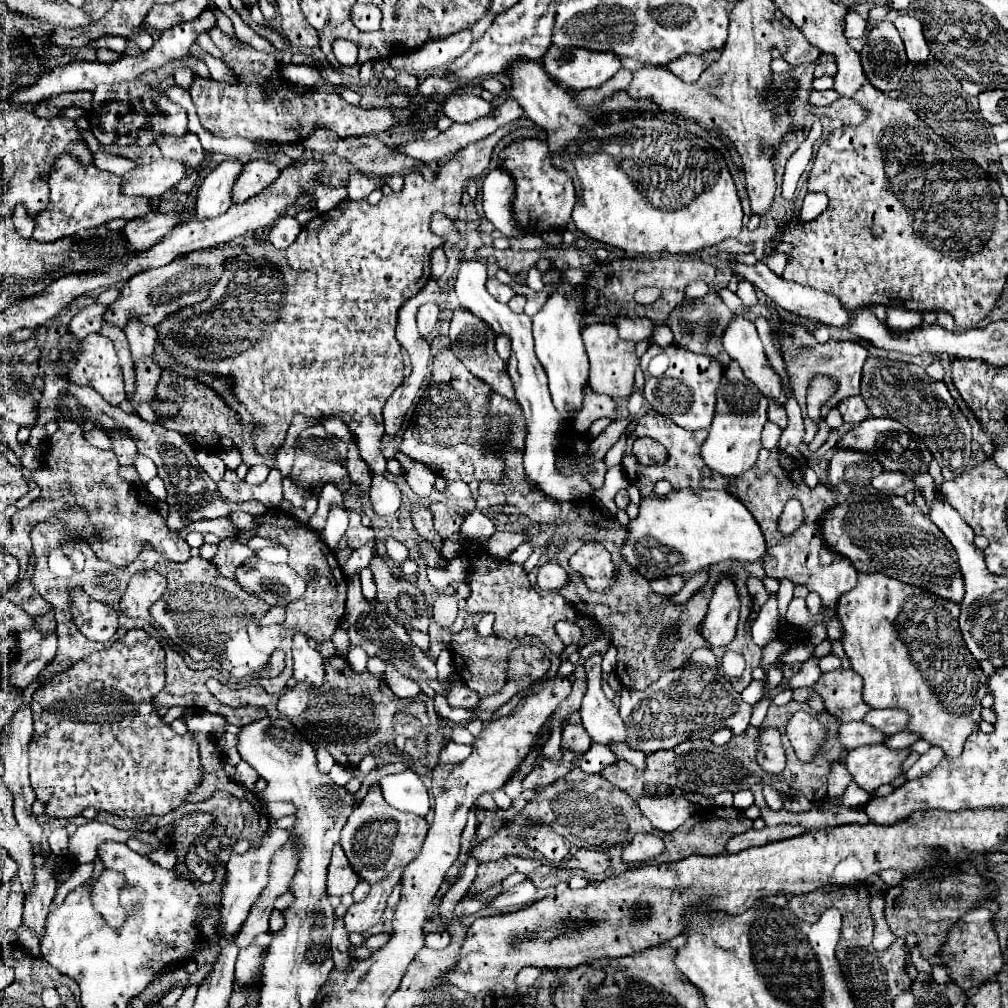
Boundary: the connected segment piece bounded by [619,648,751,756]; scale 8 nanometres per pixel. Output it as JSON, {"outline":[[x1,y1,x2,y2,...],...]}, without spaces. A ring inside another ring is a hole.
{"outline":[[699,648,691,654,691,658,687,660,687,664,683,668,667,672,657,682,653,682,649,688,645,688,641,692,623,688,621,700,619,700,619,716,627,730,625,744,631,750,641,750,643,754,649,756,661,748,673,748,675,744,679,744,687,738,709,738,715,730,721,730,721,728,729,728,733,734,743,734,745,728,749,726,751,706,745,704,741,698,735,698,735,692,733,692,729,680,725,676,721,676,717,670,715,654,711,652,711,648]]}

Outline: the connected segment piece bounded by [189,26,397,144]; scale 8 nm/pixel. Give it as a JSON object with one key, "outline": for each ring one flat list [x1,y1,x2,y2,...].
{"outline":[[219,26,211,28,207,34,225,54,223,62,237,78,237,82,231,84,215,78,193,76,193,82,189,86,203,128,215,136,241,136,269,144,299,144,319,128,333,130,339,138,345,140,349,136,363,136,397,126,387,108,363,110,361,106,351,106,339,96,329,96,315,88,297,92,281,78,281,60,277,54,259,52,237,36,225,34]]}

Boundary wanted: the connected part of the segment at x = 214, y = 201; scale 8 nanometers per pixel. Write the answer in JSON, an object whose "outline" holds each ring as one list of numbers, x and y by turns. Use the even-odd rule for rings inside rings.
{"outline":[[221,162,215,166,207,178,197,188,197,202,195,202,195,218,207,220,217,218,231,208,231,186,239,176,241,164,239,162]]}

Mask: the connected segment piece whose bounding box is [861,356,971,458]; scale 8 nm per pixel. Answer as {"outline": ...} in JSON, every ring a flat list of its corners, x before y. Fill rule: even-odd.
{"outline":[[871,356,863,366,861,398,867,402,869,414,893,418,923,438,933,458,949,458,955,450,971,450,971,424,959,410,949,388,941,380,929,380,917,364]]}

